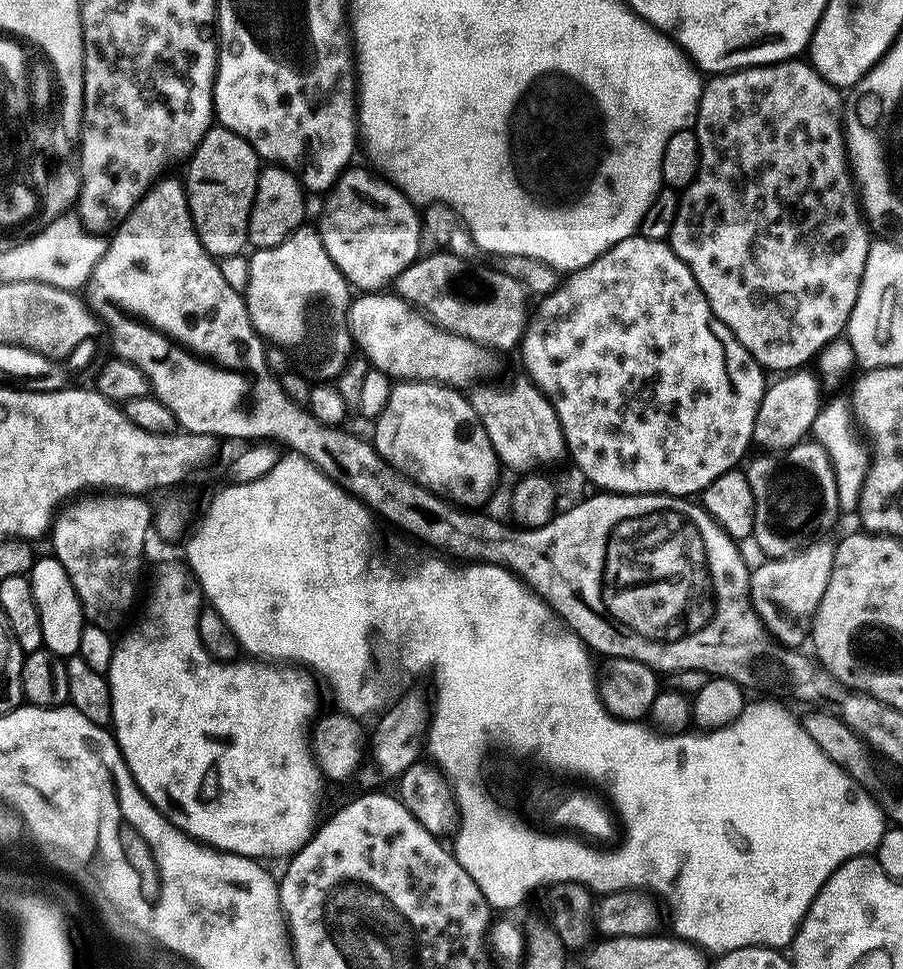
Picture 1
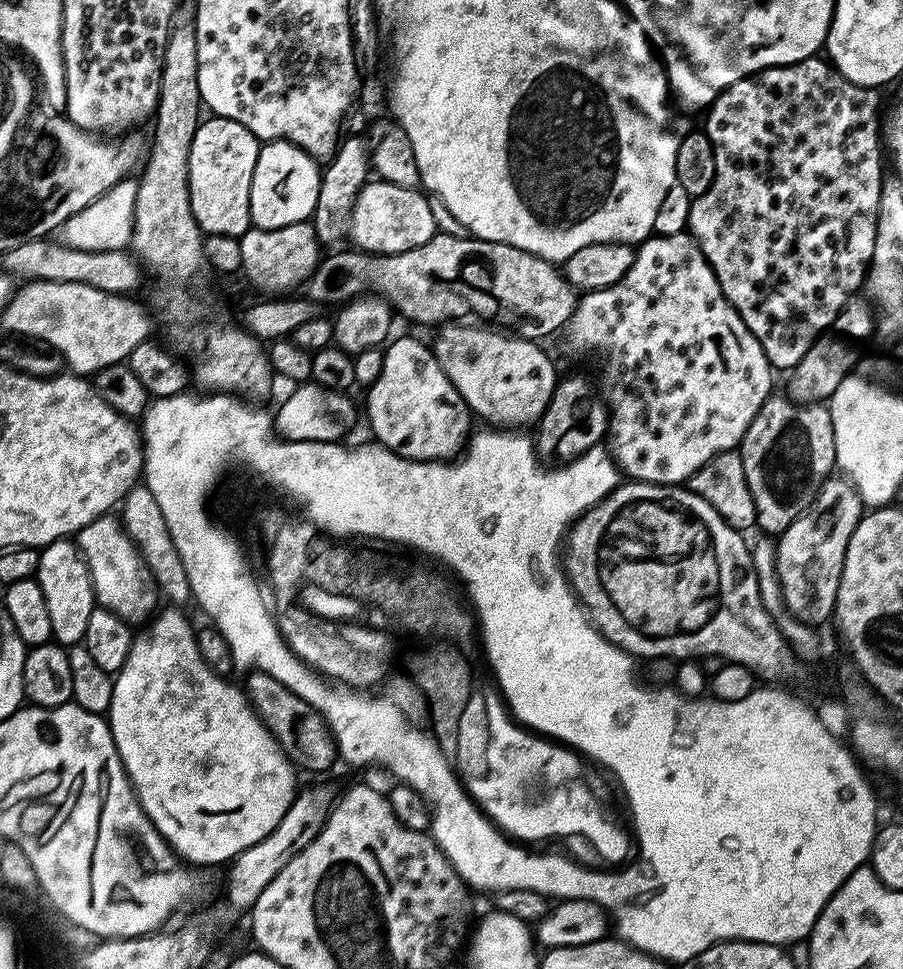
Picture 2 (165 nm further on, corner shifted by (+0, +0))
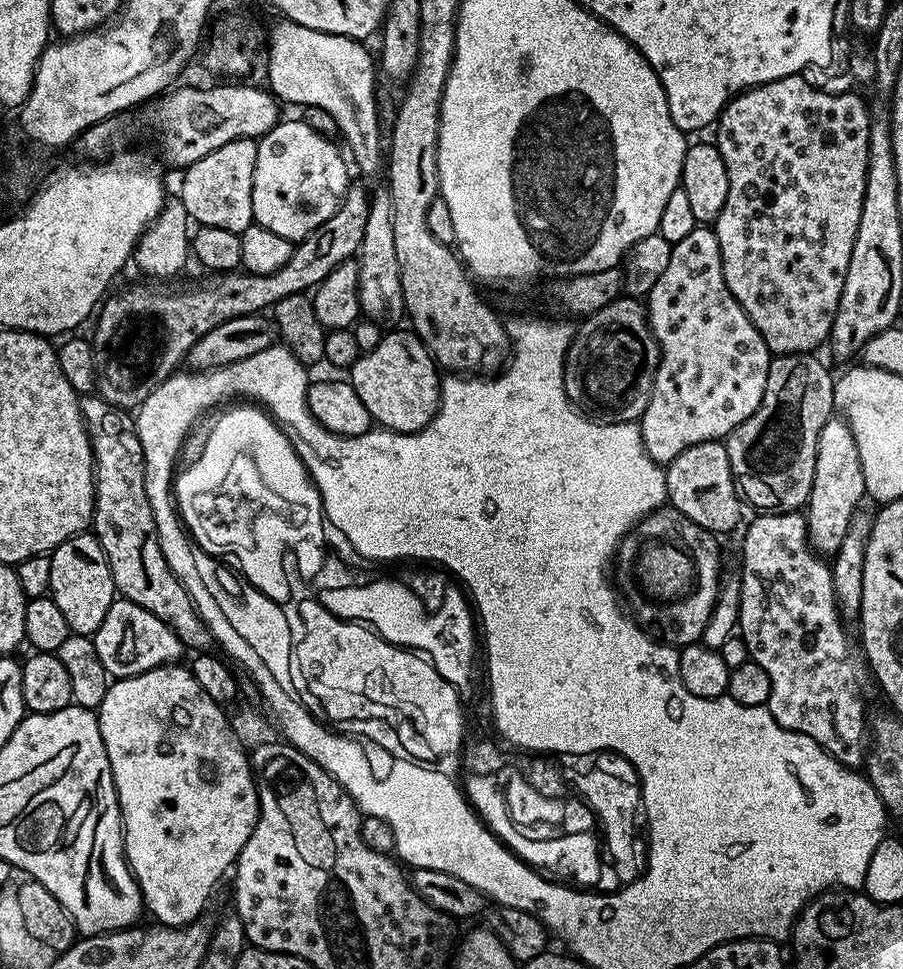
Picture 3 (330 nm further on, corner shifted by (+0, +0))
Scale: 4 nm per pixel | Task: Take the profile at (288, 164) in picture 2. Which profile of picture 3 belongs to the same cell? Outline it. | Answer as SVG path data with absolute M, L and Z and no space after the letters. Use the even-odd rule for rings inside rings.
M281 119L280 123L274 125L265 136L261 136L256 146L256 165L254 166L254 190L252 191L252 219L255 223L264 227L268 231L273 231L284 240L291 242L299 242L309 236L318 226L322 226L322 222L326 222L326 218L330 218L330 214L334 214L336 205L344 200L344 195L348 193L350 187L348 180L348 168L350 172L350 164L346 159L343 151L336 152L336 148L323 136L320 132L315 132L308 124L303 124L300 120Z

